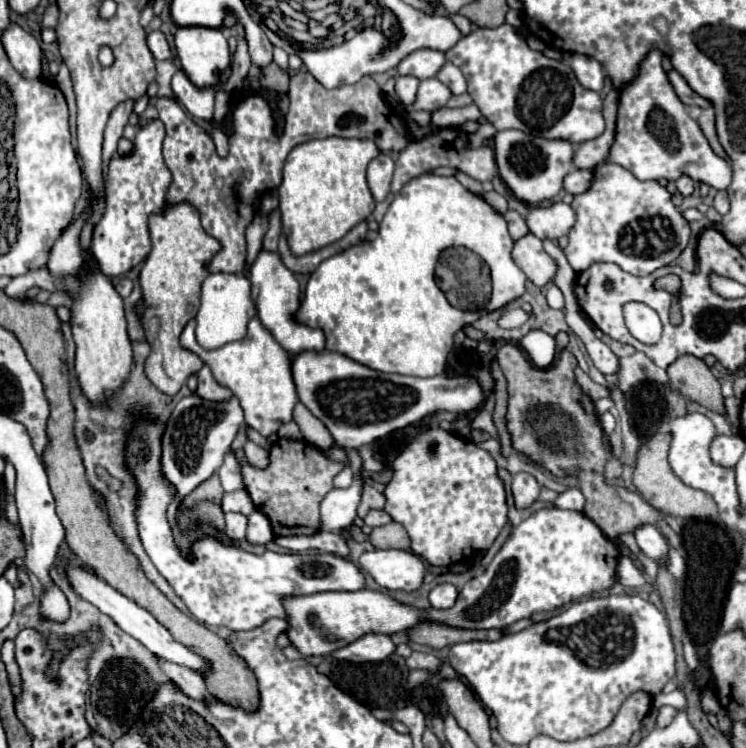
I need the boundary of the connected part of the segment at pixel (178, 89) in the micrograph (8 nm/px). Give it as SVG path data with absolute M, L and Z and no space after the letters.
M231 68L223 70L221 76L219 76L219 82L209 86L209 88L197 88L187 76L183 70L177 70L175 76L173 76L173 92L175 96L183 102L183 106L197 118L203 118L203 120L209 120L213 116L213 100L215 100L215 92L223 90L227 78L231 74Z

